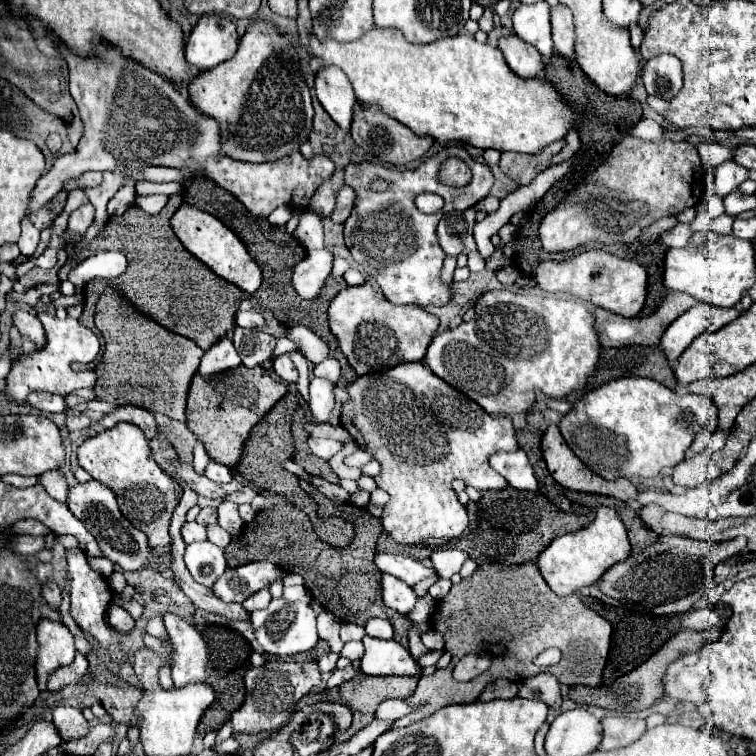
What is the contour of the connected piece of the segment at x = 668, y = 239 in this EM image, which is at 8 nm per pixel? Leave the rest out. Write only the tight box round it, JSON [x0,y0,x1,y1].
[660,224,694,248]

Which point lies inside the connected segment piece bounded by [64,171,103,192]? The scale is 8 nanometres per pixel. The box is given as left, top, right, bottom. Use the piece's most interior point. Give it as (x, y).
(89, 179)

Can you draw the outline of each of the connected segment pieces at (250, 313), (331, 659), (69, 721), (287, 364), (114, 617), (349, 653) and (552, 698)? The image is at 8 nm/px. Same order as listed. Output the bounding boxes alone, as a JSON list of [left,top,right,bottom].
[[236,310,268,330],[318,652,340,674],[52,706,90,742],[274,354,298,382],[110,606,134,630],[340,642,364,660],[518,674,562,708]]

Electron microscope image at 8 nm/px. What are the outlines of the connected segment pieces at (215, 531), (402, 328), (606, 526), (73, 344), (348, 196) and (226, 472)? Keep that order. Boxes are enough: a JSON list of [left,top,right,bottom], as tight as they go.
[[206,524,232,548],[328,284,438,376],[536,508,632,596],[6,312,100,404],[332,186,356,222],[204,462,232,484]]

